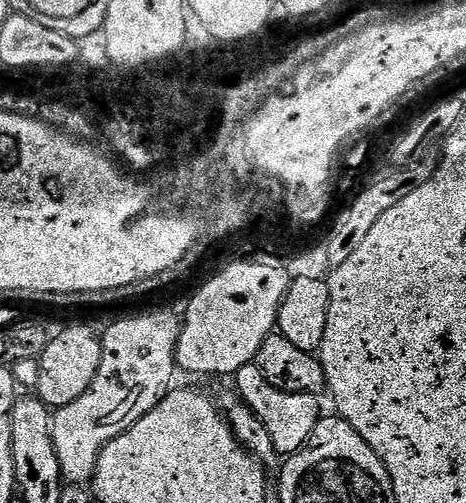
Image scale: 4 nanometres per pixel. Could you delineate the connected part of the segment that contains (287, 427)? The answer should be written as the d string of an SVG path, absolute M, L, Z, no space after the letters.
M252 364L241 368L233 376L233 382L239 389L239 394L244 405L247 405L253 413L262 420L269 432L269 440L273 440L275 453L279 456L295 454L313 436L313 428L317 428L321 411L319 411L320 399L314 394L302 394L301 392L289 392L281 388L273 388L269 380L261 372L258 364Z

